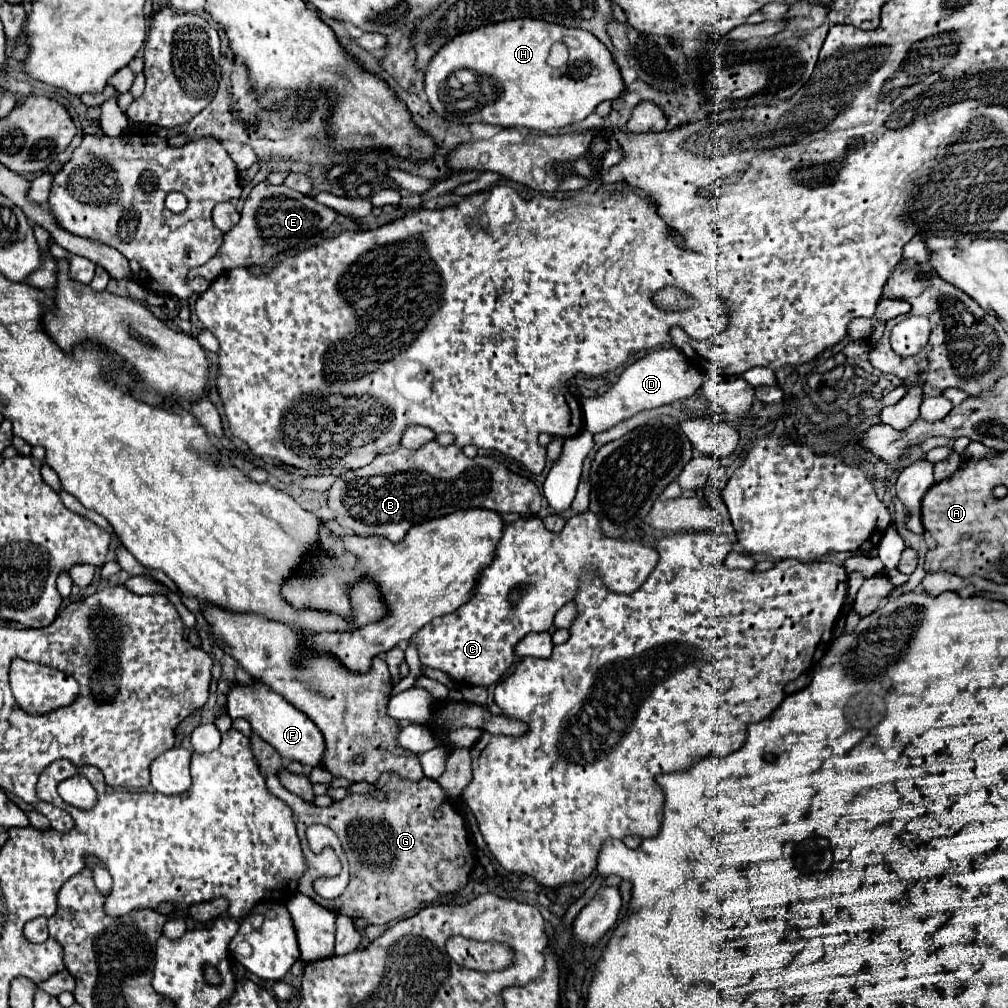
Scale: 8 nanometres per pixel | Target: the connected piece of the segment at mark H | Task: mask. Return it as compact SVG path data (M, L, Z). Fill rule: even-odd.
M513 19L463 33L439 49L425 73L427 101L443 119L465 125L489 123L497 127L525 127L541 133L553 129L559 131L583 121L601 101L617 99L621 91L621 73L613 63L609 49L593 33L565 29L539 19ZM565 35L575 37L581 47L571 49L567 65L553 69L545 59L551 45ZM459 69L469 69L479 77L489 77L495 85L491 81L479 81L469 87L479 87L481 93L465 91L455 77L455 71Z

